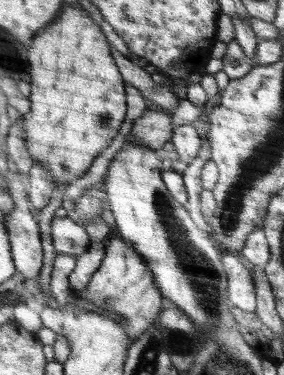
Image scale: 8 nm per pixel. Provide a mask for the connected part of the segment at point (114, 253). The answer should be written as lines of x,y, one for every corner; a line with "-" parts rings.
110,236
105,242
105,257
101,267
92,275
85,294
87,301
95,306
101,306
107,311
116,312
123,320
120,324
125,329
128,341
134,343
144,332
155,323
155,319
166,307
166,301
155,285
155,276
147,263
143,263
143,257
135,252
128,240
123,237

